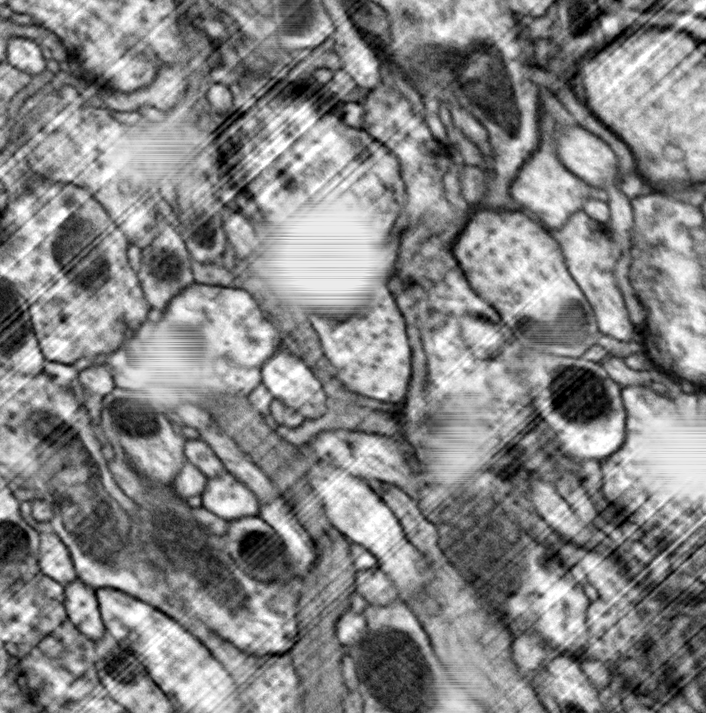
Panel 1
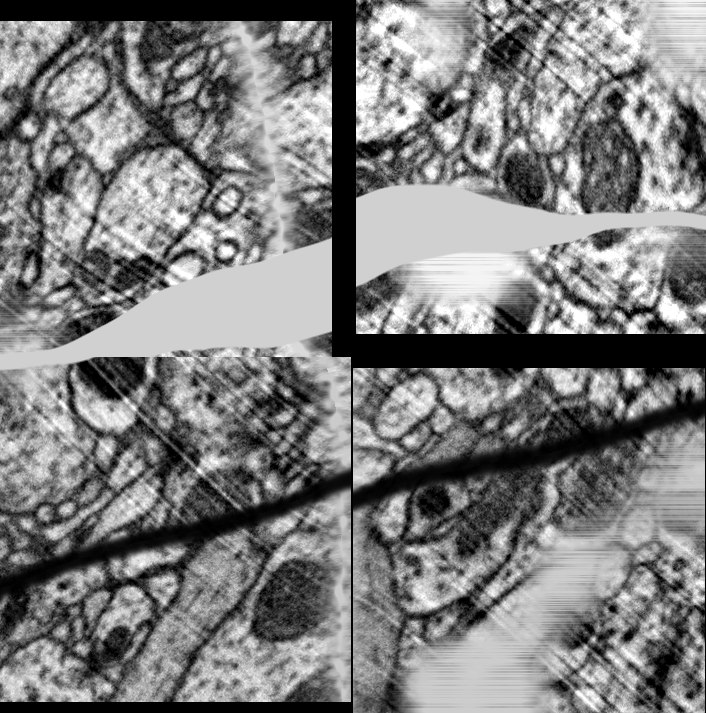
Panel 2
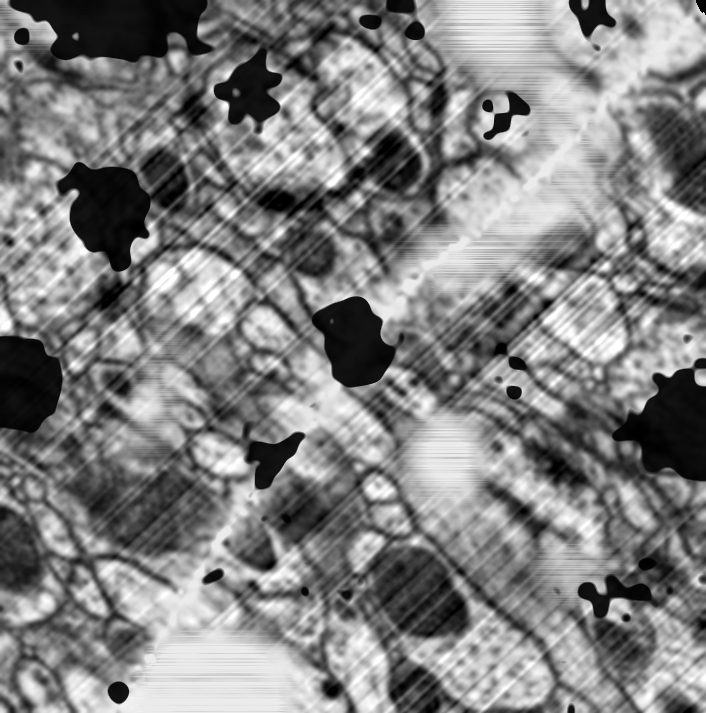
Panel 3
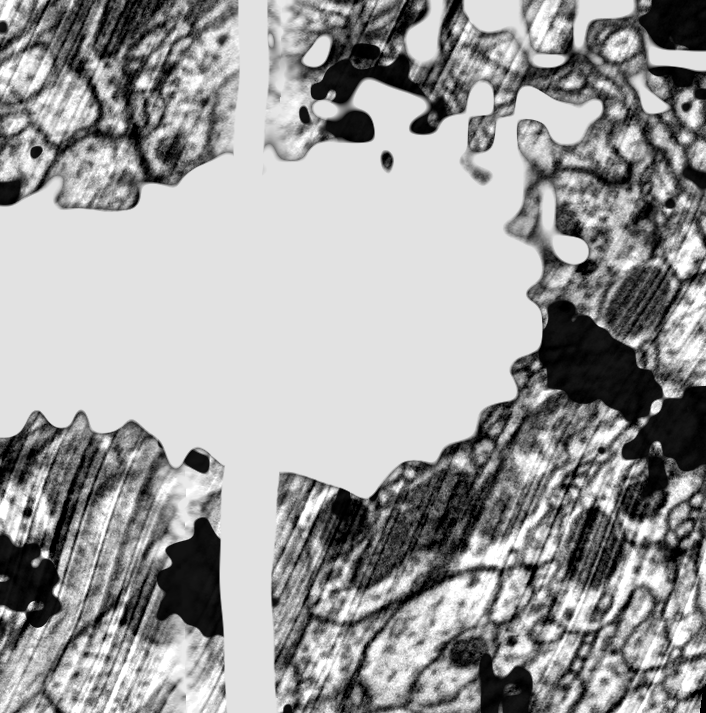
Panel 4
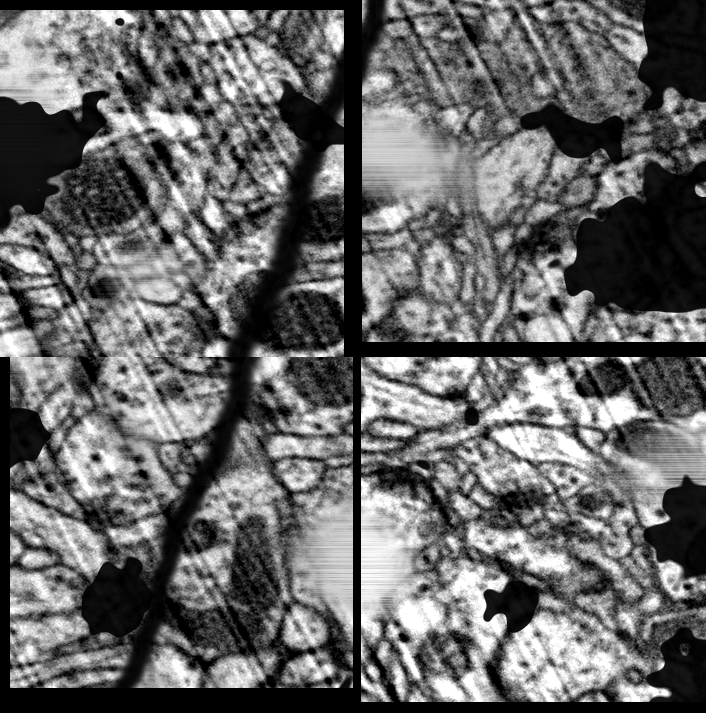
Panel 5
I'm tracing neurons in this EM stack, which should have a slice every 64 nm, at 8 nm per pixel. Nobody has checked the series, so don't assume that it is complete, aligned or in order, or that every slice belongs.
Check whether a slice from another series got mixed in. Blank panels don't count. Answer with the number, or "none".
5

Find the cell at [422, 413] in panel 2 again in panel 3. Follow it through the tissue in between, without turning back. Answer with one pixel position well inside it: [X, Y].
[263, 326]

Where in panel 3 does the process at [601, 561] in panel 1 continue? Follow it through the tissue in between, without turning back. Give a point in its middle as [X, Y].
[637, 511]

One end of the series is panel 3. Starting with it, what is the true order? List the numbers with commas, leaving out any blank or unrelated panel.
3, 4, 1, 2

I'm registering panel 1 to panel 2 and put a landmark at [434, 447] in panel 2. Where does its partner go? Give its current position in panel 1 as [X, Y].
[268, 429]

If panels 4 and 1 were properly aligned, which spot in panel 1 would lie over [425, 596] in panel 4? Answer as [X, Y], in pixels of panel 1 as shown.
[170, 621]

